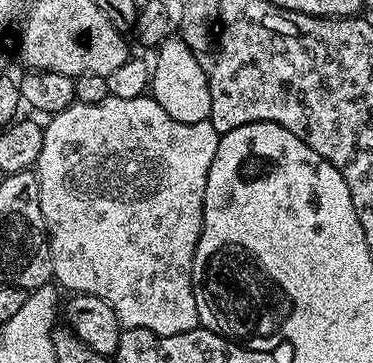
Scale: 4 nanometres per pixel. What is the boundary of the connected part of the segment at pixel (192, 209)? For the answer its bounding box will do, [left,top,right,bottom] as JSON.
[37,95,221,337]

